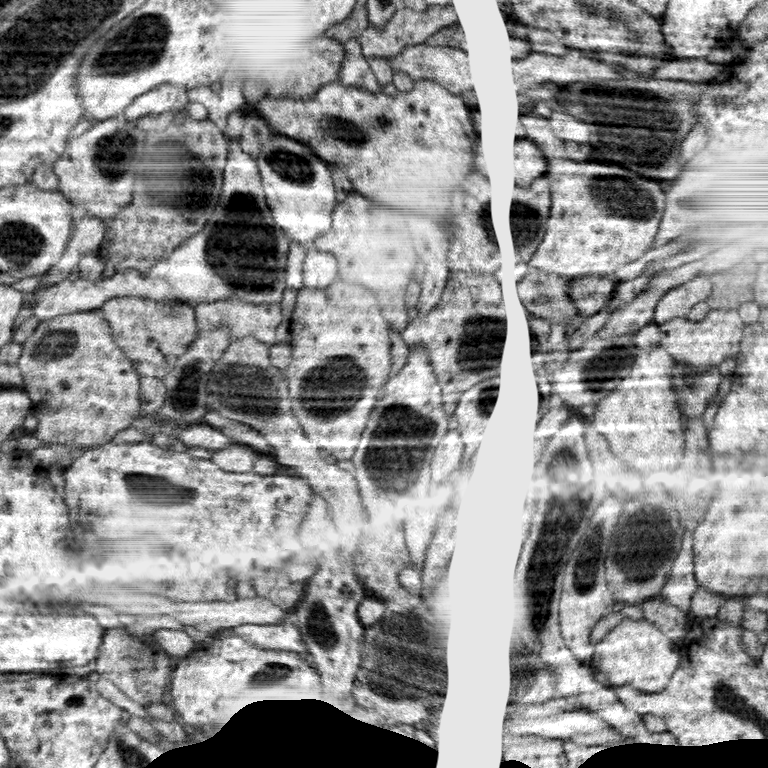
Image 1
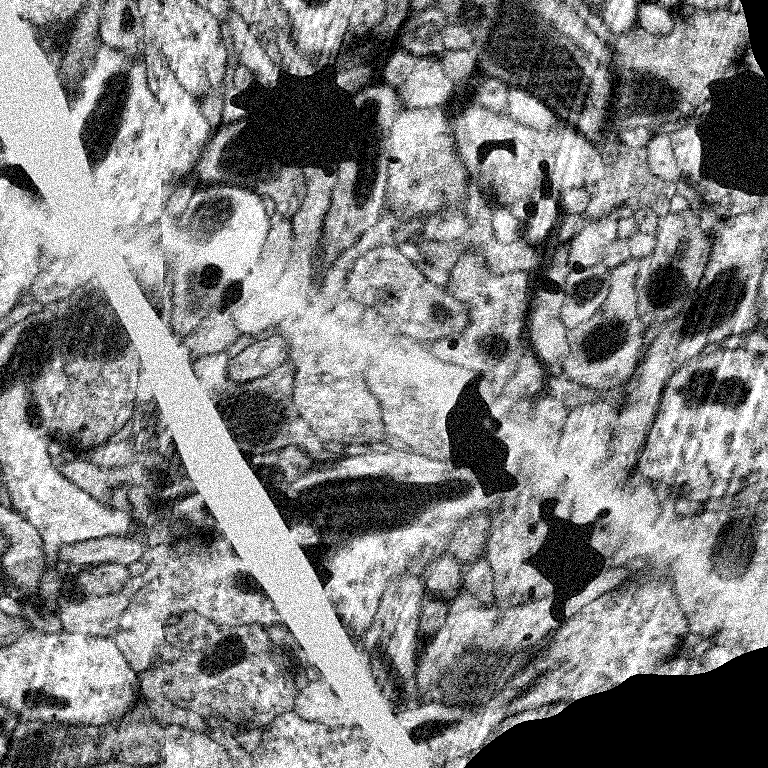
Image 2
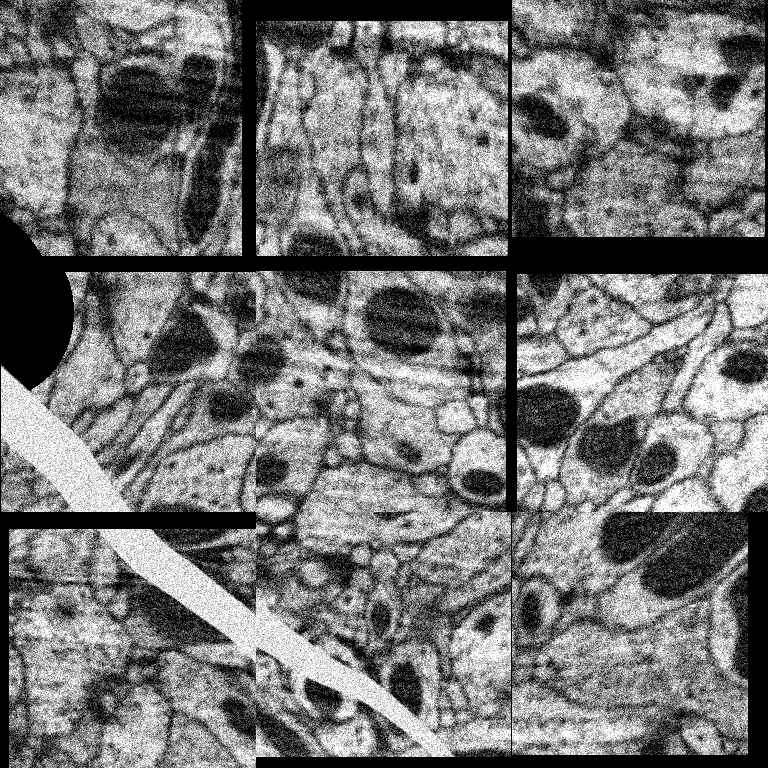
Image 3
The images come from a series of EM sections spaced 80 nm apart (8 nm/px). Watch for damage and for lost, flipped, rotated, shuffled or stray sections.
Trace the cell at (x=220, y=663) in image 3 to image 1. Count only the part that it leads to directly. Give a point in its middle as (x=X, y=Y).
(x=452, y=69)

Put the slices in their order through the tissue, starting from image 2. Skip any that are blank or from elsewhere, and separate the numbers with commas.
2, 1, 3

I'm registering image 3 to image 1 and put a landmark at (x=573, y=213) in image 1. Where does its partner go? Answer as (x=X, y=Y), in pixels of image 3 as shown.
(x=221, y=496)

